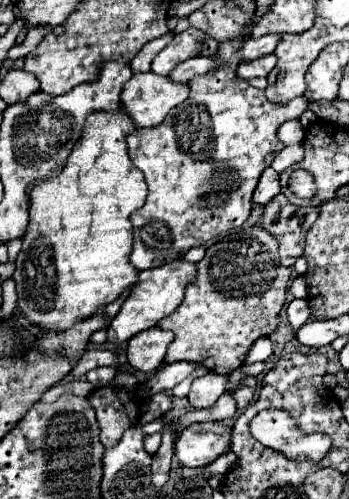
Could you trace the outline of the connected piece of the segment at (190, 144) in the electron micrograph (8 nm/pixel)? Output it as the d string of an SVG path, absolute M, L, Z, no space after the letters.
M242 37L236 39L236 41L230 41L230 43L220 43L218 55L224 59L224 65L216 67L216 69L210 71L208 75L198 75L198 77L190 79L190 81L188 81L188 85L190 85L190 95L188 95L188 99L186 99L180 107L176 107L174 111L170 111L170 113L166 115L166 119L164 119L160 125L148 127L148 129L146 129L146 127L138 127L138 129L134 129L134 131L126 137L130 159L132 159L132 163L134 163L134 167L138 167L138 169L144 173L146 183L148 183L148 197L146 197L146 203L144 203L142 209L138 209L136 213L132 213L132 219L130 219L132 225L134 225L134 229L132 229L132 231L134 231L134 249L132 249L132 253L130 253L130 263L132 263L138 271L150 269L150 267L160 267L160 265L164 265L164 263L168 263L168 261L174 261L174 259L178 259L184 251L188 251L188 249L192 249L192 247L200 247L200 245L208 243L210 239L218 237L220 233L226 233L226 231L230 231L230 229L240 227L240 225L248 219L248 215L250 215L250 209L252 209L252 193L254 193L254 189L256 189L256 183L258 183L258 179L260 179L260 173L262 173L262 171L274 161L274 157L284 149L284 145L282 145L282 143L278 141L278 137L276 137L276 129L278 129L284 121L300 117L300 115L304 113L304 109L306 109L308 99L306 99L304 95L302 95L302 97L296 97L296 99L290 101L288 105L274 105L274 103L270 103L270 101L266 99L264 91L252 87L248 81L238 79L238 75L236 75L236 67L238 67L238 55L236 55L236 51L238 51L240 43L242 43Z

